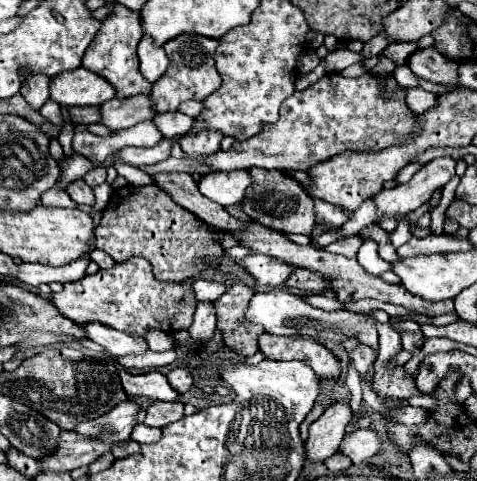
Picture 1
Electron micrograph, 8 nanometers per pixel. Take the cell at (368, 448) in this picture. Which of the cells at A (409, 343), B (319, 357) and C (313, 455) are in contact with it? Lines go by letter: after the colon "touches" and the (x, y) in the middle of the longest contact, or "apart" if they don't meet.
A: apart
B: apart
C: touches (340, 442)

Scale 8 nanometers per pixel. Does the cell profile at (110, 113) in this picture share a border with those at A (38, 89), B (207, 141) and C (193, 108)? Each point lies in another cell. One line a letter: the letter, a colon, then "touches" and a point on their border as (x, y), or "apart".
A: apart
B: apart
C: apart

